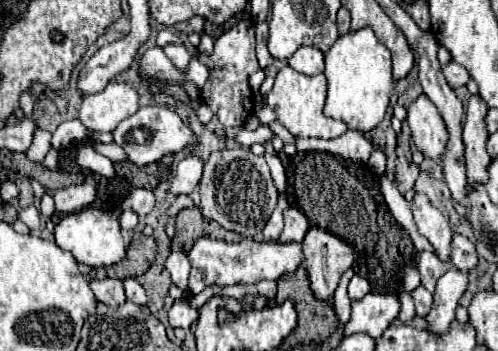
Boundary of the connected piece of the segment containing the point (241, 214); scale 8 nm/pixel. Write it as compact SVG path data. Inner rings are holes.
M249 147L213 151L203 169L199 195L199 209L203 215L217 221L225 229L239 233L241 237L255 237L255 233L261 233L263 225L277 205L277 189L265 157L253 155Z

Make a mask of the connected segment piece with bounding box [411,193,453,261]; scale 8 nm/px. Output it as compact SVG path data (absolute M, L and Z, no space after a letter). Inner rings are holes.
M417 193L411 201L411 211L417 223L417 229L423 237L429 239L429 243L437 249L437 255L441 261L449 261L451 255L451 225L449 219L431 205L429 197L425 193Z

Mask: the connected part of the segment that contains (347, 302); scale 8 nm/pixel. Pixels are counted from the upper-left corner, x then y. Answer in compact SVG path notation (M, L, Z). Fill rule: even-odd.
M353 268L348 269L341 277L339 285L333 296L333 304L337 315L339 315L339 321L345 325L349 321L349 315L351 315L351 300L348 297L347 287L351 277L354 275Z

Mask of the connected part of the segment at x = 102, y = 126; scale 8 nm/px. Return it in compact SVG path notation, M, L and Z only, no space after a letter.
M111 81L103 93L93 93L83 99L79 121L89 131L113 131L123 119L139 109L139 93L127 81Z

